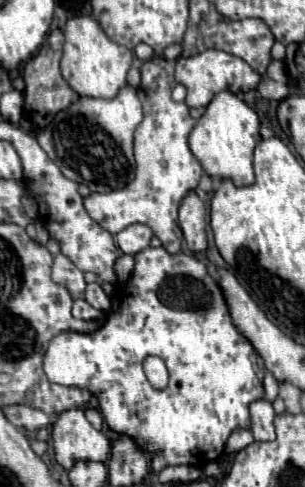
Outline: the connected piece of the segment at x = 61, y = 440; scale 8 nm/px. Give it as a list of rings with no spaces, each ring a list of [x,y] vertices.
[[[70,409],[58,415],[52,427],[52,443],[56,461],[66,471],[78,461],[106,463],[110,457],[110,439],[88,423],[82,409]]]

